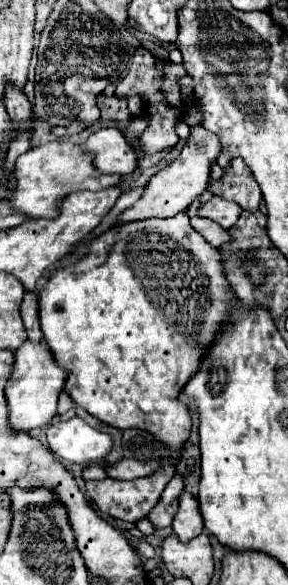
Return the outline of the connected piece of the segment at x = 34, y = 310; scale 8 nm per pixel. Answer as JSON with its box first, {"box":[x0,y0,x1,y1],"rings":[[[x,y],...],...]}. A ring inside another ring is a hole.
{"box":[21,291,43,343],"rings":[[[33,291],[25,293],[23,305],[21,305],[21,317],[23,317],[29,339],[35,341],[35,343],[43,341],[43,333],[41,333],[41,325],[39,325],[39,299],[37,299],[37,293],[33,293]]]}

